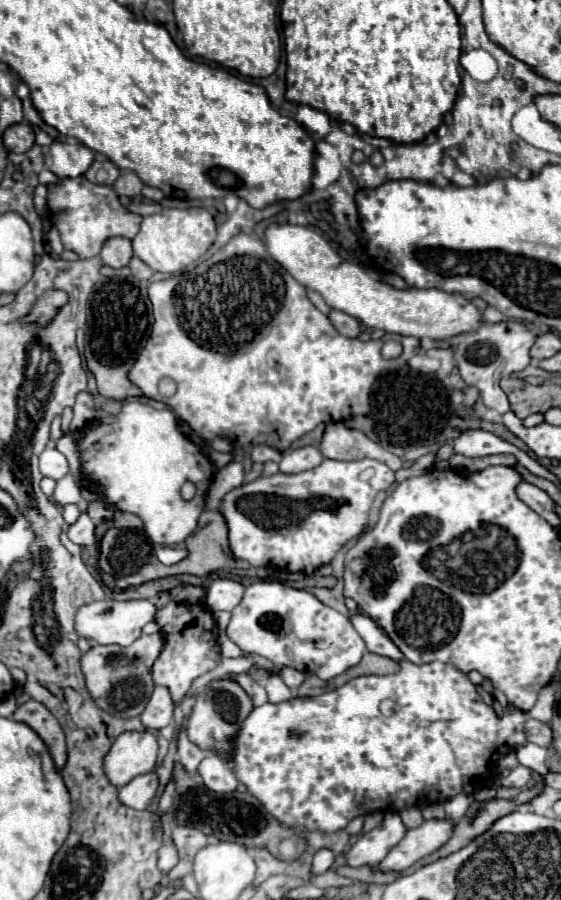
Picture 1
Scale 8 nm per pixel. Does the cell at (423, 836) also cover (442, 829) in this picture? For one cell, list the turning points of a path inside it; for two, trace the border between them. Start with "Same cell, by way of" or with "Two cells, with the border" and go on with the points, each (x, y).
Same cell, by way of (432, 834)

